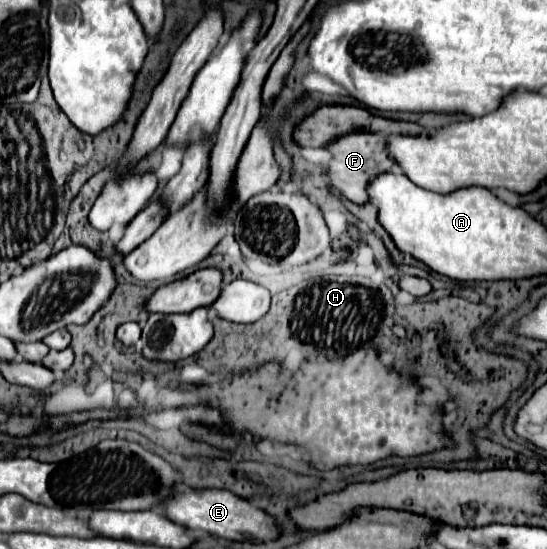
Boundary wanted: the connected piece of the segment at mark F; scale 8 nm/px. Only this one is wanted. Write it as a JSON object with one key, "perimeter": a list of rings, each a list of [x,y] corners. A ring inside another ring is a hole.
{"perimeter":[[[351,133],[351,135],[345,135],[343,139],[333,141],[327,149],[333,153],[333,161],[327,167],[331,185],[335,189],[339,189],[349,201],[359,203],[359,205],[369,201],[367,183],[375,175],[391,171],[395,165],[391,155],[387,155],[387,135],[383,135],[383,133]]]}

